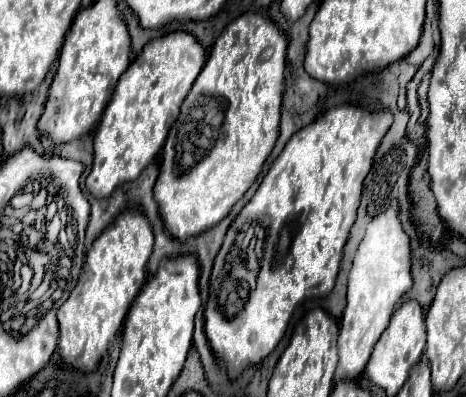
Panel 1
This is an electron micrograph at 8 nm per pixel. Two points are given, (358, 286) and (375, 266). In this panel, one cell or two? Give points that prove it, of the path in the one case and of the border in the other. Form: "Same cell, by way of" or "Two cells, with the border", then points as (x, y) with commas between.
Same cell, by way of (368, 277)

